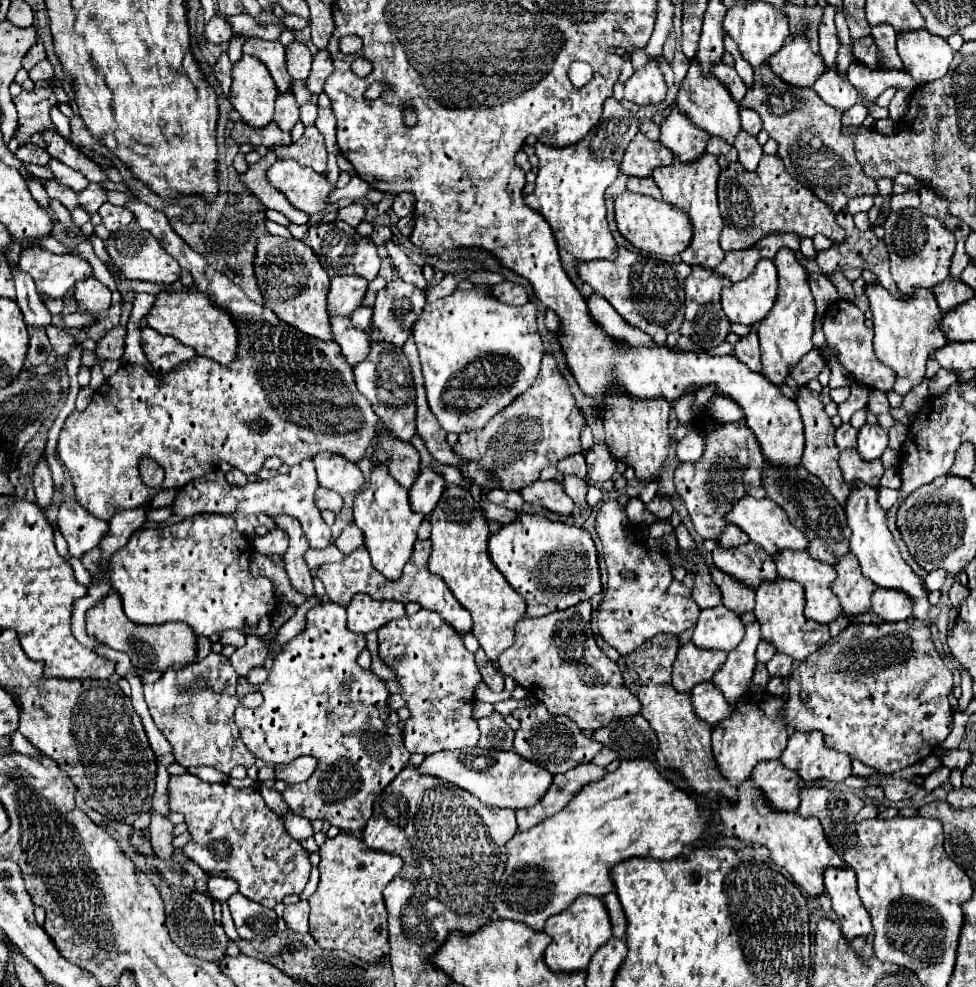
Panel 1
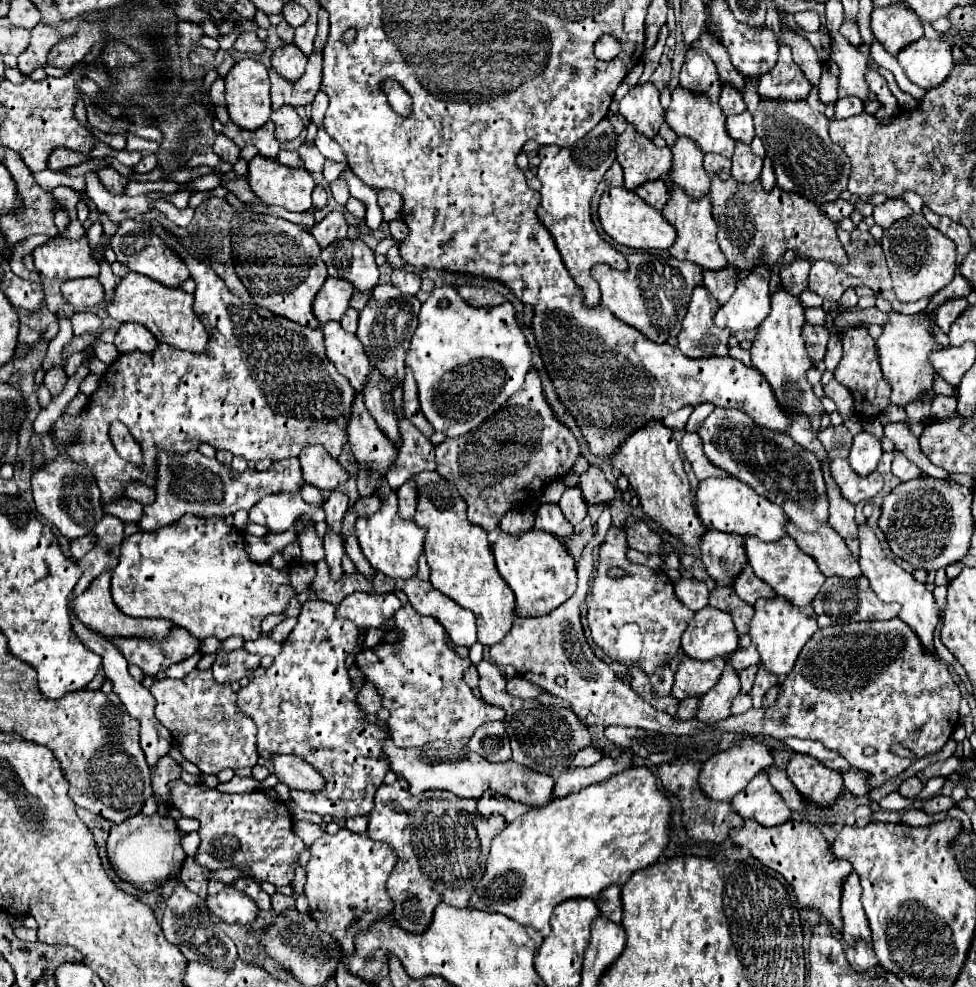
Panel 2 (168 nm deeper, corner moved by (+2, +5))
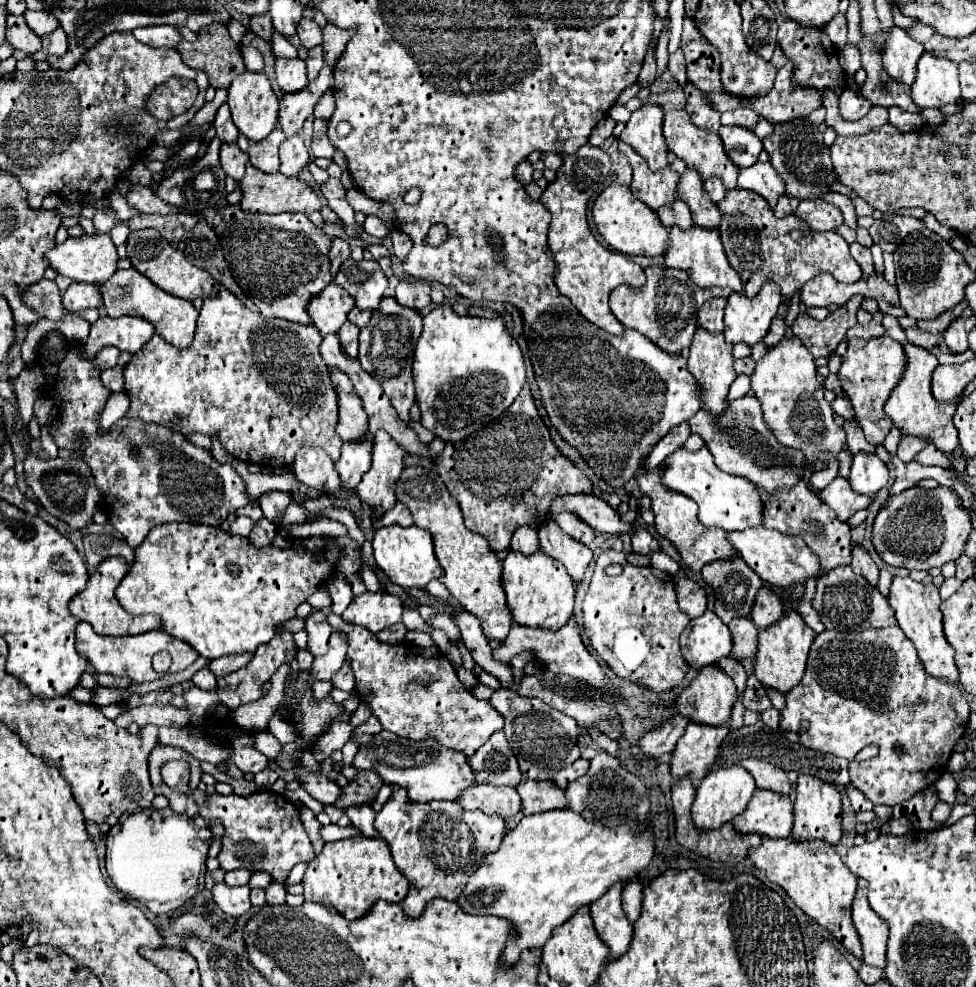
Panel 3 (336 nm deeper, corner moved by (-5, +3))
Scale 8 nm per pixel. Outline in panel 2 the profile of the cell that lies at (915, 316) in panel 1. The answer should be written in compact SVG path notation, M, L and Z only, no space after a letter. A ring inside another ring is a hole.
M898 311L886 313L888 323L884 323L882 335L876 339L876 351L878 359L882 365L882 373L888 379L892 387L892 403L896 405L906 405L908 401L916 399L922 391L928 391L932 387L932 377L934 369L930 365L930 351L938 349L936 337L932 329L936 327L934 323L934 313L920 311L914 315L904 315Z

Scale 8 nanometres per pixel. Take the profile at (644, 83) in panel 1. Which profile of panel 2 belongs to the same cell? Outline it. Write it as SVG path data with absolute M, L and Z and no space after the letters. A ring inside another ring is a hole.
M636 83L620 99L620 113L636 127L636 131L646 137L654 137L664 121L664 111L660 105L660 91L654 83Z

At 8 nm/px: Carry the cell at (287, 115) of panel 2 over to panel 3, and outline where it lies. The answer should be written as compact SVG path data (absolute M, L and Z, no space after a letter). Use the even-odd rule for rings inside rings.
M295 135L295 139L287 139L281 145L279 155L281 155L279 173L283 173L285 177L299 177L303 167L309 163L309 151L303 145L303 139L297 135Z

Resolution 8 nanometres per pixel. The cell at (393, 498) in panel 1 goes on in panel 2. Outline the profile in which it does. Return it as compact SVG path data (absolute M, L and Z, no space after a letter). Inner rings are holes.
M384 479L378 481L374 493L380 499L380 509L368 517L358 517L356 521L356 537L360 541L360 547L370 561L370 565L384 573L390 579L408 579L416 575L416 563L418 555L424 547L424 527L418 527L412 519L402 519L398 515L398 497L394 489L388 489Z

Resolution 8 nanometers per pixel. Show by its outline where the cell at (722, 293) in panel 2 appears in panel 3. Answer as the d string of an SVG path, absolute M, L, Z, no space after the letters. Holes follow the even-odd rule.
M715 297L709 299L697 313L697 327L711 331L711 333L721 333L723 331L723 307L727 305L727 299Z

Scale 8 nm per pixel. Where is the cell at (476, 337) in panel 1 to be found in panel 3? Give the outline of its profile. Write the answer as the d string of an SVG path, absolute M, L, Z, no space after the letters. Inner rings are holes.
M443 305L423 317L423 331L413 355L413 381L417 405L421 409L421 425L443 441L461 441L489 421L497 419L519 395L525 385L525 363L517 341L507 333L503 317L459 317L451 307Z

